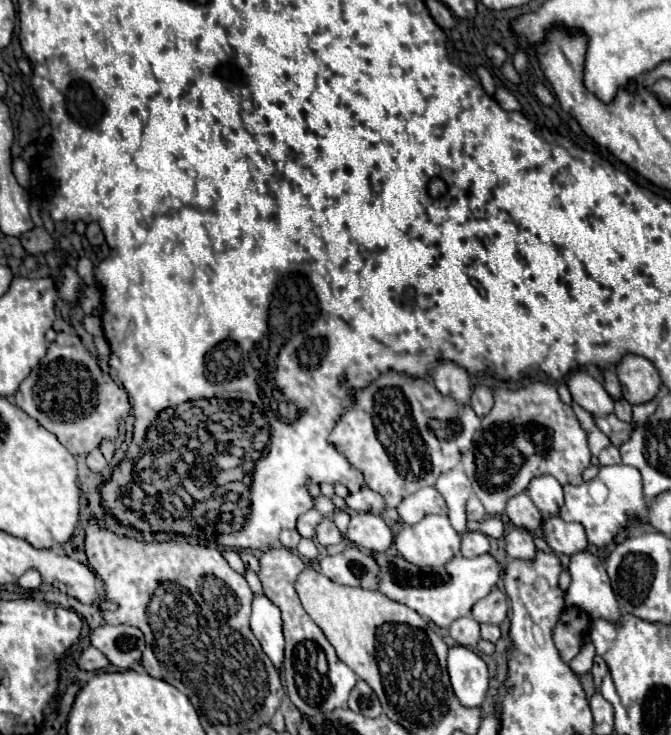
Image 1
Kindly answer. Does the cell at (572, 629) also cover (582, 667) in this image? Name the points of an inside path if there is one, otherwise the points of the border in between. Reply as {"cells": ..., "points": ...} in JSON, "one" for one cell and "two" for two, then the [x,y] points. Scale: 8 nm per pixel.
{"cells":"two","points":[[569,663],[570,660],[572,660],[572,658],[574,658],[574,656],[578,654],[580,648],[584,645]]}

